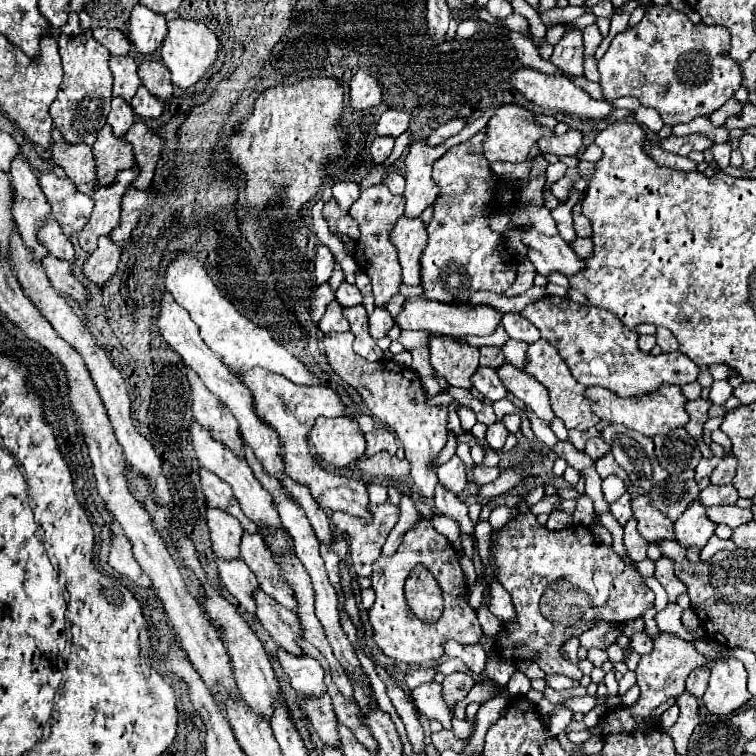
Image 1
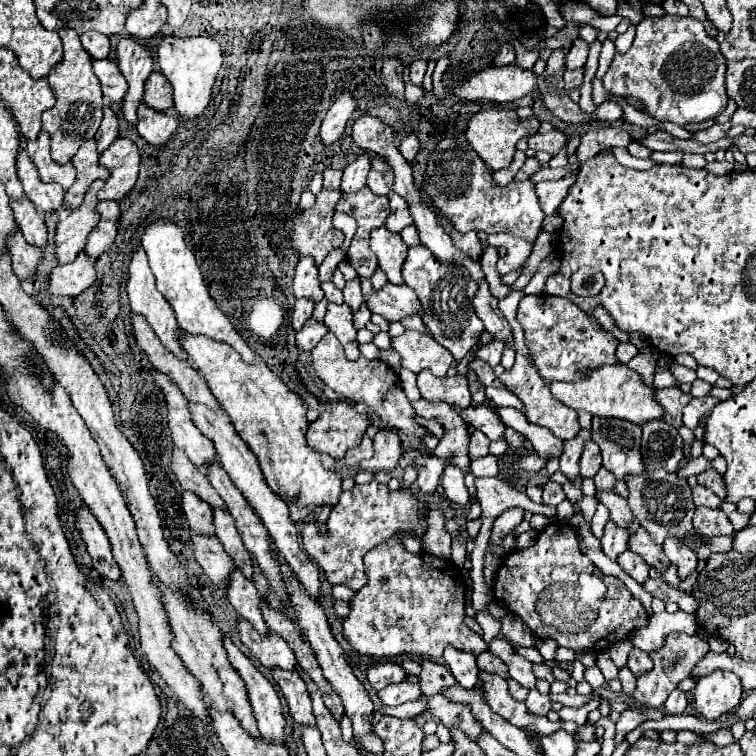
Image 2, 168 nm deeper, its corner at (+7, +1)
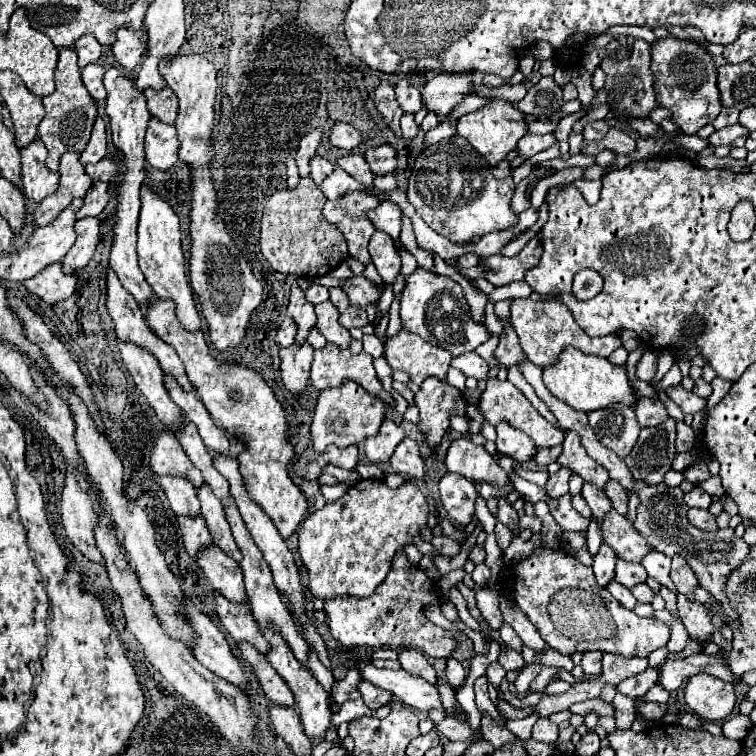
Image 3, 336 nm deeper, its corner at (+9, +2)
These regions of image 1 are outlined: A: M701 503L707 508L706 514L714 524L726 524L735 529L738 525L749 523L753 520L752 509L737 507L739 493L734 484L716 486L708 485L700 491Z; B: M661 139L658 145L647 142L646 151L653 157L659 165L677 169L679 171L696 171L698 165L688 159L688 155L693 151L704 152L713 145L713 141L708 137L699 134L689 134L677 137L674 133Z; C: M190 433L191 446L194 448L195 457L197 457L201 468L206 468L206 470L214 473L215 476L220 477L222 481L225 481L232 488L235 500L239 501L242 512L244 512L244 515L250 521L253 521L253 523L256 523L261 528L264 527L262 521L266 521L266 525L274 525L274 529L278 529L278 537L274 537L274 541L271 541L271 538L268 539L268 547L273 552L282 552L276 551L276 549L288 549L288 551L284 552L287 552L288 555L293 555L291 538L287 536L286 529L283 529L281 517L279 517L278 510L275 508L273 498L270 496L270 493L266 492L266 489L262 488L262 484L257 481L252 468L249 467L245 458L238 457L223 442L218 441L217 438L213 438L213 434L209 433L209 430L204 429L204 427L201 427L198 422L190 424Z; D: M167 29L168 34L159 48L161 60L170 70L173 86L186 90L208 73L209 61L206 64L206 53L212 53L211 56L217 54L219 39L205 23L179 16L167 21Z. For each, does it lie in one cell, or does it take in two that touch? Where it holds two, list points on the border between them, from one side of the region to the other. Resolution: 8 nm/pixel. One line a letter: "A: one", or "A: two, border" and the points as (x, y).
A: two, border (734, 504), (719, 504), (706, 507)
B: two, border (658, 146), (668, 152), (687, 156)
C: one
D: one

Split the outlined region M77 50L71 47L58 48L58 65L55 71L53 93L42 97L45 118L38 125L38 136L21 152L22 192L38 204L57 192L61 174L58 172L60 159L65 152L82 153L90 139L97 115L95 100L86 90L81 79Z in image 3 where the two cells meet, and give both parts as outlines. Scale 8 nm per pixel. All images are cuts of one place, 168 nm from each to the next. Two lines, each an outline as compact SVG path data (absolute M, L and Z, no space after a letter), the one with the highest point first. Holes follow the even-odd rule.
M73 46L58 48L58 65L54 75L56 86L53 93L42 97L46 112L38 125L38 136L48 152L45 164L49 170L59 170L60 159L65 152L81 154L85 150L98 117L95 100L81 79L81 69L77 50Z
M39 136L21 152L23 196L32 198L38 204L57 192L61 179L58 171L49 170L46 166L47 154Z

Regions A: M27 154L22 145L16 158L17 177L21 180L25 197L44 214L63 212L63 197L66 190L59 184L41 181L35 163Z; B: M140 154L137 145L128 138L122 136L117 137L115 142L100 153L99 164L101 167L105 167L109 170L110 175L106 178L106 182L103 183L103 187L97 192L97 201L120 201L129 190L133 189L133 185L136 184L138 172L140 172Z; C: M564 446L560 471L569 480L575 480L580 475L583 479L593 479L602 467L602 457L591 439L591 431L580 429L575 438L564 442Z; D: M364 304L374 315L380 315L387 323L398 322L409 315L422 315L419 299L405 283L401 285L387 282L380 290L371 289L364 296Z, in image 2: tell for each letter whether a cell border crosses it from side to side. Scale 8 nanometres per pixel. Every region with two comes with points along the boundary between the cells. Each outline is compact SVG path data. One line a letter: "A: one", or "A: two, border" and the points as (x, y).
A: one
B: one
C: two, border (591, 440), (580, 451), (578, 462), (580, 474)
D: one

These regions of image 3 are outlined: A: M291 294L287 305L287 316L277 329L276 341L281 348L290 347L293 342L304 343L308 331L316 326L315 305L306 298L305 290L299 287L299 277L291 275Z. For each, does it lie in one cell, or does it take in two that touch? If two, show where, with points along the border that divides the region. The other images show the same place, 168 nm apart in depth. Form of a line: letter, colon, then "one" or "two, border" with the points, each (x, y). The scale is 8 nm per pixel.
A: two, border (287, 316), (290, 316), (296, 322), (296, 341)

